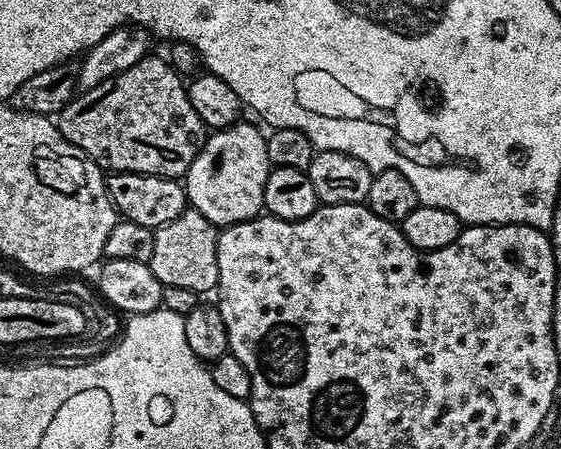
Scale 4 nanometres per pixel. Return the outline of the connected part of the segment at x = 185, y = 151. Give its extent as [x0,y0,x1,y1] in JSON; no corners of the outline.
[57,56,209,180]

